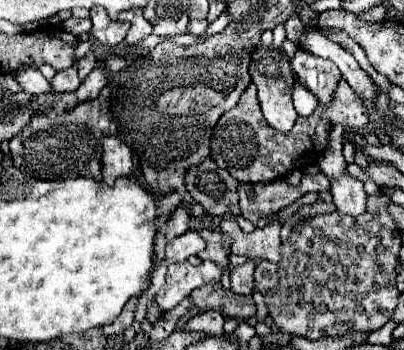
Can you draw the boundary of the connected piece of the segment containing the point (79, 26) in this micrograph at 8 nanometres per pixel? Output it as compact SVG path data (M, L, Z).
M69 18L63 22L63 28L75 36L81 36L91 30L91 20L79 20L79 18Z

